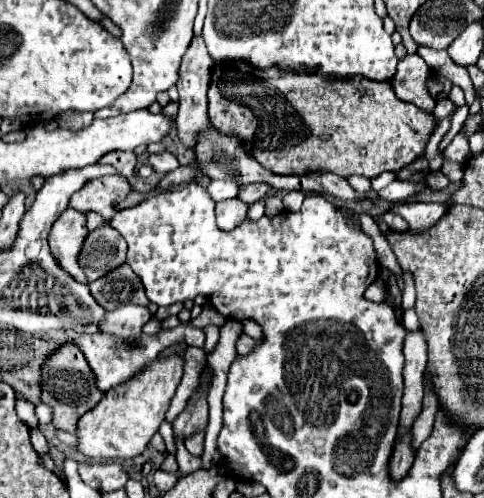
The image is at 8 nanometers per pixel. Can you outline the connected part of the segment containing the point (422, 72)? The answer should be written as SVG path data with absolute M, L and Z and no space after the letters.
M409 54L399 62L397 74L393 78L393 90L397 98L415 104L421 110L431 112L435 108L435 100L427 92L427 80L431 76L431 68L417 54Z

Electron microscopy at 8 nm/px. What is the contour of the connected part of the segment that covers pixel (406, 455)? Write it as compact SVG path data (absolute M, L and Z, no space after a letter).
M411 432L401 436L399 442L395 444L395 450L389 462L389 472L391 472L393 482L399 482L401 478L405 478L405 474L413 466L413 448L409 442L411 442Z

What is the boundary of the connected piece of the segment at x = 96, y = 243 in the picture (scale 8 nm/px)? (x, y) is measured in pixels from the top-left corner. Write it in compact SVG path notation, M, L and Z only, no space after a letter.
M111 226L89 232L85 246L81 250L81 268L85 270L89 282L109 274L127 260L127 242Z

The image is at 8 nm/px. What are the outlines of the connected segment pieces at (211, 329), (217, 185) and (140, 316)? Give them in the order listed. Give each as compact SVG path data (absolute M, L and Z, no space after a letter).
M208 325L203 330L206 335L203 350L205 351L206 354L208 354L215 348L218 342L220 328L214 325Z
M213 180L207 190L215 198L215 202L219 202L219 200L225 200L225 198L237 198L239 184L235 184L235 182L223 182L223 180Z
M125 304L109 312L109 318L105 318L105 326L101 326L101 330L127 340L141 334L141 328L145 322L149 322L149 318L151 314L145 306Z

